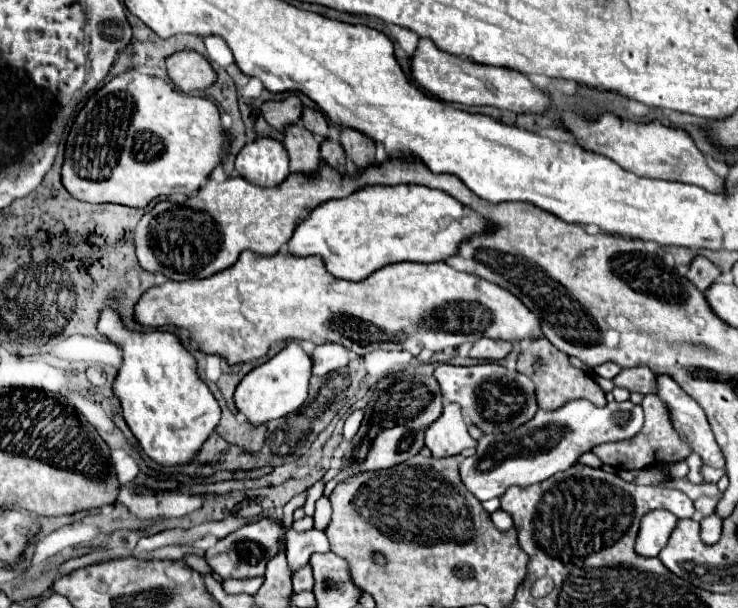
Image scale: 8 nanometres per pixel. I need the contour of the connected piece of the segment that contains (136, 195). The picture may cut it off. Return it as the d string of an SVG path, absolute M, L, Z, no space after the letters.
M128 70L128 72L112 78L100 90L96 90L86 100L84 108L76 114L74 124L72 124L68 138L66 138L64 164L62 164L62 184L74 198L84 200L84 202L114 202L114 204L144 208L156 196L170 196L170 194L178 194L178 192L190 194L190 192L198 190L204 184L204 180L210 176L210 172L222 162L222 156L224 156L224 132L222 132L222 124L220 124L220 112L208 98L186 96L186 94L174 90L172 84L168 84L168 82L156 78L156 76L148 76L148 74L142 74L138 70Z

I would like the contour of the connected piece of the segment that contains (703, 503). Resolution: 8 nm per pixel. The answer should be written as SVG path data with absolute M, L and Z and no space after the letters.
M698 498L696 502L694 502L694 508L696 508L696 512L694 512L694 520L700 520L700 518L704 518L704 516L710 516L712 512L714 512L714 506L718 504L718 500L716 498Z

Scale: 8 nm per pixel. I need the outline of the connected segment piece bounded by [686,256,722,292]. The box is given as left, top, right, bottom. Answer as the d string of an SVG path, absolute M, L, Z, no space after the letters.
M696 256L690 266L688 266L688 272L686 272L686 278L690 278L690 282L694 282L694 286L698 290L706 290L722 272L704 256Z

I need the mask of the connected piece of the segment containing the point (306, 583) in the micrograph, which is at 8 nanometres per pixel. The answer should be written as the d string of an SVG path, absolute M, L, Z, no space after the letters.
M308 564L294 574L294 578L292 578L292 588L294 588L294 592L304 592L304 590L312 590L312 588L314 588L312 570L310 570Z

